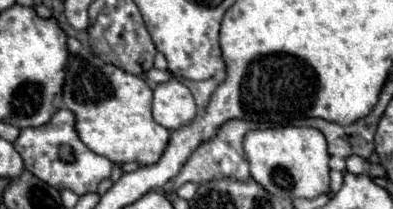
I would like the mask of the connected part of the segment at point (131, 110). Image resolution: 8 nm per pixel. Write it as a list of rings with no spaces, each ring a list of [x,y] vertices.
[[[78,55],[78,57],[70,57],[68,61],[68,73],[66,73],[66,81],[64,81],[64,105],[66,109],[70,109],[76,115],[76,129],[80,139],[86,143],[88,149],[92,149],[98,155],[108,157],[112,163],[130,163],[136,161],[138,165],[154,165],[170,139],[170,131],[166,131],[166,127],[158,127],[158,123],[154,123],[154,117],[150,115],[150,103],[152,103],[152,89],[146,85],[146,81],[142,77],[130,75],[114,65],[104,63],[100,57],[96,55]]]

